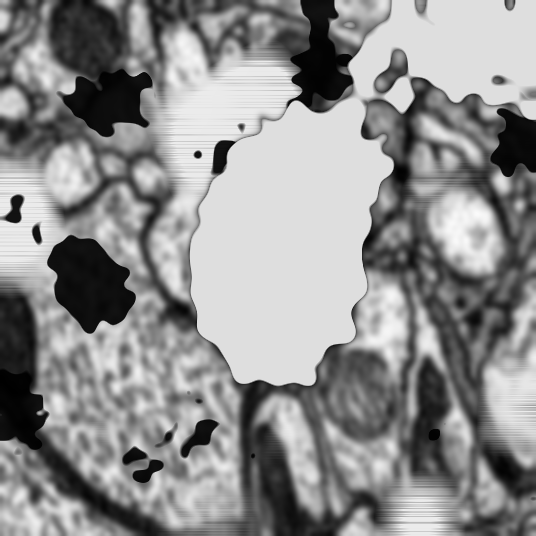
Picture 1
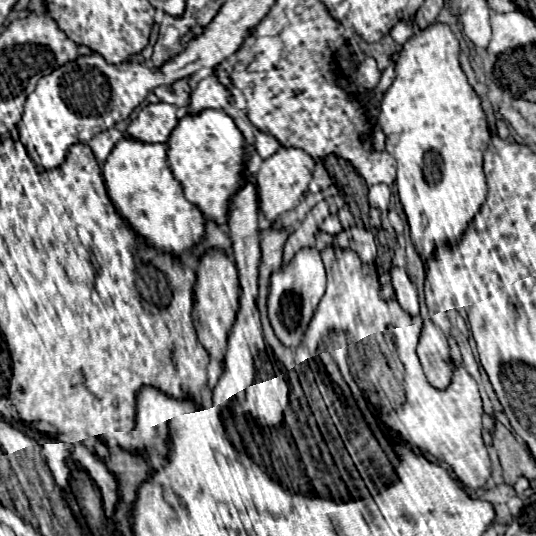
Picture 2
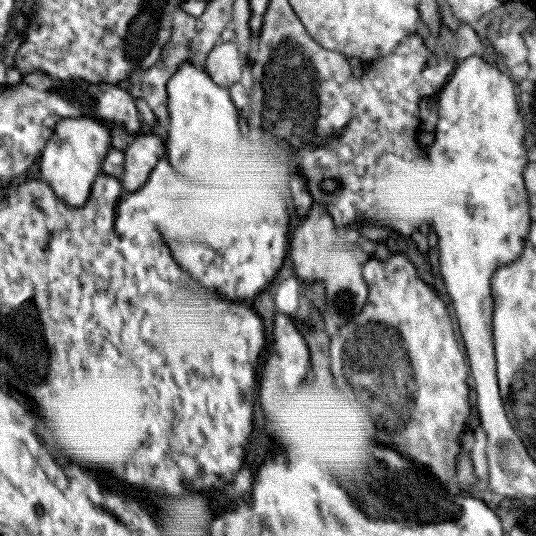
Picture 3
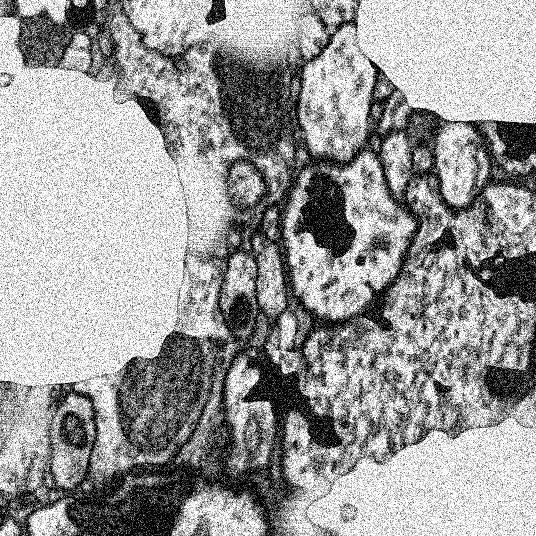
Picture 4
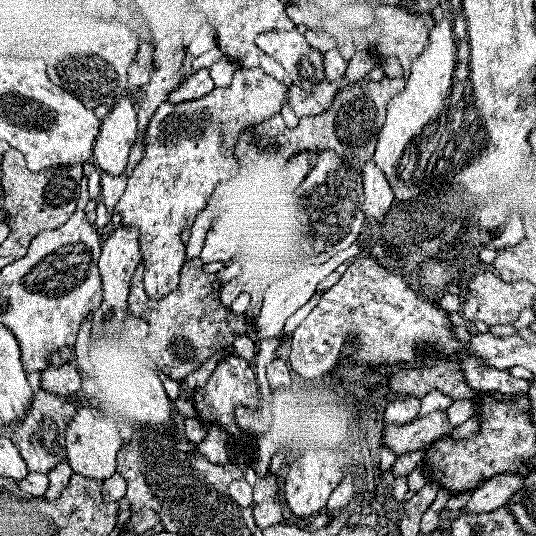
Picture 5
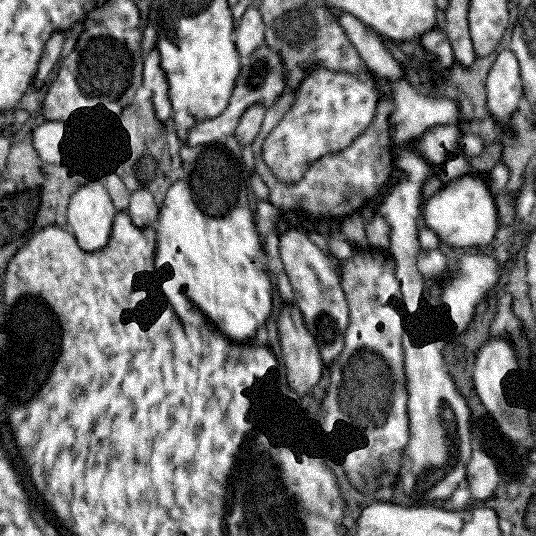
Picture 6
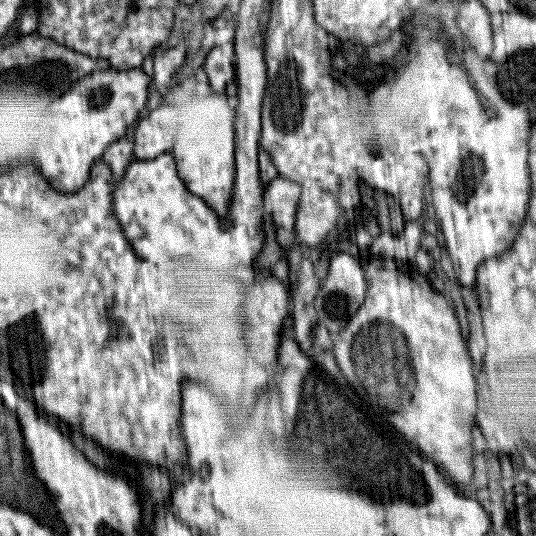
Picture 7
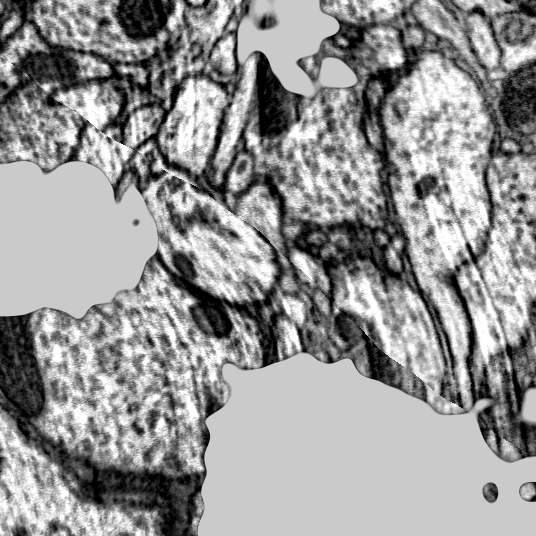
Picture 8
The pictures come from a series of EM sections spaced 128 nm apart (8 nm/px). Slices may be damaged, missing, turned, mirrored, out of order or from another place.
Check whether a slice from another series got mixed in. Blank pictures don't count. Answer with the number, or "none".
5

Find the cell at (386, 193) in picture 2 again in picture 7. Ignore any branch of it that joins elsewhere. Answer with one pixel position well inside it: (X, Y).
(404, 248)

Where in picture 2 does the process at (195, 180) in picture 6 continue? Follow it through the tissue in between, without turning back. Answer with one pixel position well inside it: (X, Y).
(141, 187)

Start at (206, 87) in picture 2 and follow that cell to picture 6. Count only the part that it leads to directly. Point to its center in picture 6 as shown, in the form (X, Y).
(251, 35)

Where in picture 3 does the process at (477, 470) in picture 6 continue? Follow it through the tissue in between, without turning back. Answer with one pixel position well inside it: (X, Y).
(481, 210)

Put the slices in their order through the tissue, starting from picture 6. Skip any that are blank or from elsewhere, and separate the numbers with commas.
6, 1, 4, 3, 8, 7, 2

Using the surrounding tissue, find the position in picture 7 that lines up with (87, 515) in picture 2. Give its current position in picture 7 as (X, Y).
(89, 518)

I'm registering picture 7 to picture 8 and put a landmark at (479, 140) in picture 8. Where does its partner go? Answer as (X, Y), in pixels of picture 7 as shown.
(517, 134)

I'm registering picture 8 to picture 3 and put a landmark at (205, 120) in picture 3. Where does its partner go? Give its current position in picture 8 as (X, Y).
(198, 107)

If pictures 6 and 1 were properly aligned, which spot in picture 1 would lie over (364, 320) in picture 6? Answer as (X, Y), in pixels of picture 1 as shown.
(364, 334)

